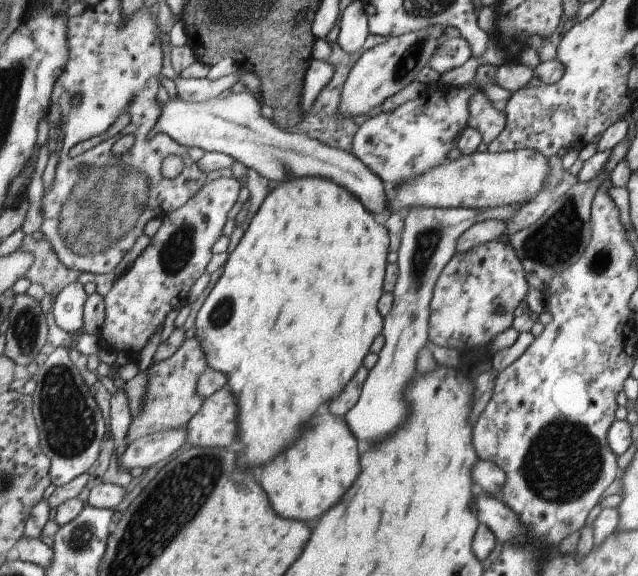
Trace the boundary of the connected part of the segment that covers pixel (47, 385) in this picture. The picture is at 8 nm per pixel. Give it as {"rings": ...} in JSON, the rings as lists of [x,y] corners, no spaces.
{"rings":[[[58,347],[46,359],[44,365],[38,367],[34,380],[36,389],[31,395],[33,415],[39,432],[40,447],[44,455],[50,459],[49,479],[56,487],[68,485],[90,471],[98,459],[100,443],[107,437],[108,427],[96,399],[82,380],[76,366],[70,361],[68,347]]]}

